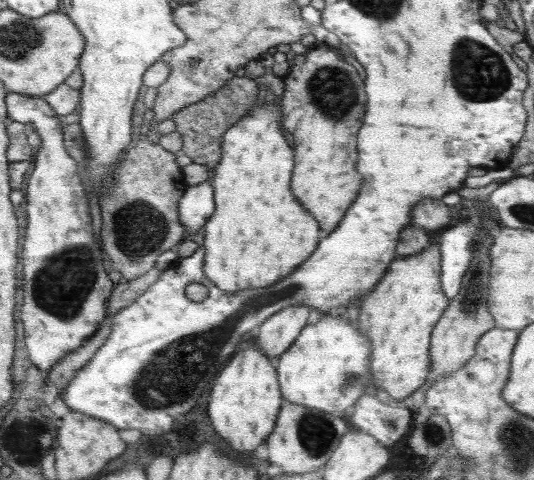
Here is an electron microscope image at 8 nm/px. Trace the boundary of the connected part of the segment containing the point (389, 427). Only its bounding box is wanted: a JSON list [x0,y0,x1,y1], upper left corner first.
[351,395,416,446]

